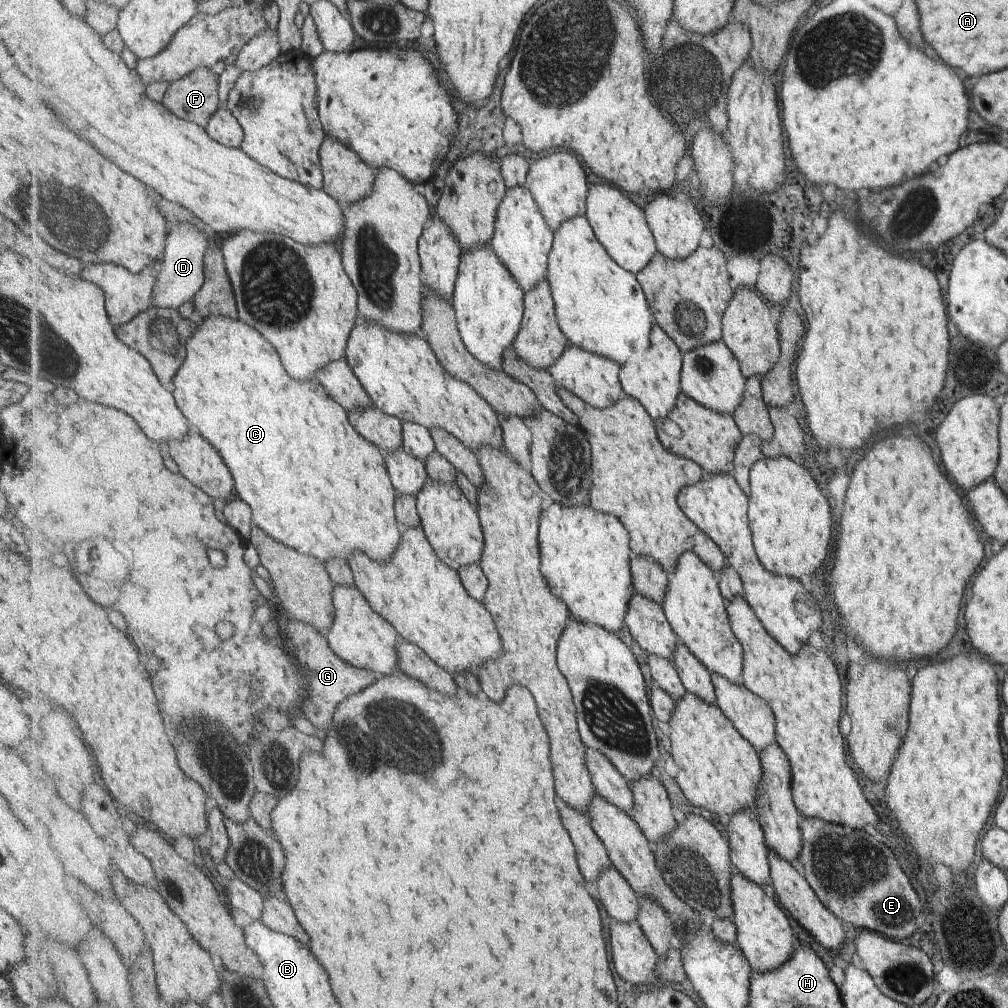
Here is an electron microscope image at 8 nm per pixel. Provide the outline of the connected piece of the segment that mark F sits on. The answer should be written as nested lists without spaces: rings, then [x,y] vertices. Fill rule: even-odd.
[[[199,67],[170,83],[163,103],[177,116],[206,128],[220,107],[220,76],[211,67]]]

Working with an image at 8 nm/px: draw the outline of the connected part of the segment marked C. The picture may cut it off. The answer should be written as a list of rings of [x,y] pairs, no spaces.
[[[219,313],[210,314],[208,317],[203,318],[201,325],[197,327],[197,330],[190,336],[190,339],[187,341],[187,356],[181,365],[181,368],[178,370],[178,373],[174,378],[174,396],[176,397],[177,404],[181,409],[181,412],[184,412],[184,415],[188,418],[191,427],[194,430],[200,432],[213,446],[217,447],[217,450],[224,456],[225,462],[229,465],[231,472],[233,473],[235,482],[236,482],[236,491],[238,496],[241,497],[249,506],[252,508],[252,522],[253,524],[261,527],[265,532],[268,532],[275,540],[298,550],[306,555],[313,555],[316,559],[323,561],[326,566],[328,560],[336,559],[337,557],[342,559],[349,560],[350,556],[355,554],[357,551],[366,552],[373,560],[378,561],[388,561],[390,556],[393,554],[393,551],[396,551],[400,546],[400,540],[402,538],[402,526],[397,520],[396,517],[396,495],[397,490],[392,483],[392,477],[389,472],[387,472],[387,467],[385,466],[386,458],[383,458],[381,454],[382,450],[379,450],[379,447],[370,440],[367,440],[352,424],[350,421],[350,416],[348,415],[346,408],[339,404],[328,392],[327,389],[316,379],[307,379],[307,380],[295,380],[292,376],[289,376],[289,373],[286,371],[284,364],[282,363],[280,354],[265,340],[265,336],[257,330],[254,326],[247,324],[241,317],[233,318],[229,315],[222,315]]]

